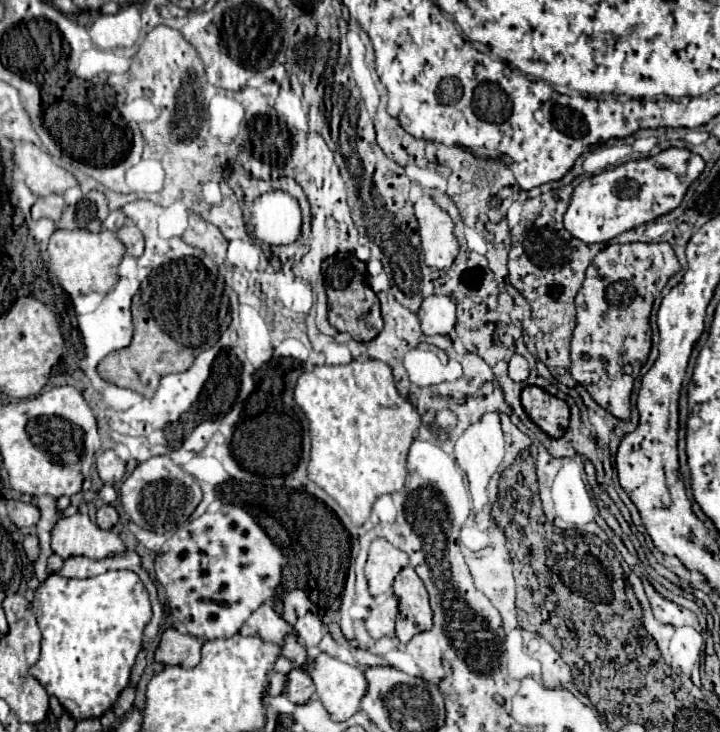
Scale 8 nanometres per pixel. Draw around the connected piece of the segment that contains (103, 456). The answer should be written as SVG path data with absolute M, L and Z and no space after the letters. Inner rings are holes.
M103 450L97 456L97 472L103 482L117 484L125 474L125 462L119 460L119 456L113 450Z

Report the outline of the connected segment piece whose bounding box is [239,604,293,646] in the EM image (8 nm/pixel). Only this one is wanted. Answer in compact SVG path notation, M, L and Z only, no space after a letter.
M261 604L241 626L239 634L241 636L261 636L267 642L277 642L279 646L283 644L283 638L293 632L293 626L287 624L273 608L267 604Z

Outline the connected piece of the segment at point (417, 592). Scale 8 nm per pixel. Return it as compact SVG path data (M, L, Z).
M411 566L403 568L397 574L393 590L399 600L397 638L401 644L407 644L415 634L431 630L433 626L429 594L423 586L423 580L417 576L417 572Z

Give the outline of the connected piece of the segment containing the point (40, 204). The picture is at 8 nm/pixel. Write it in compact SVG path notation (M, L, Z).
M51 194L47 198L39 198L35 202L35 206L31 208L31 214L33 214L35 220L37 218L49 218L49 220L57 222L61 218L61 214L63 214L63 208L65 208L63 198L57 196L57 194Z

